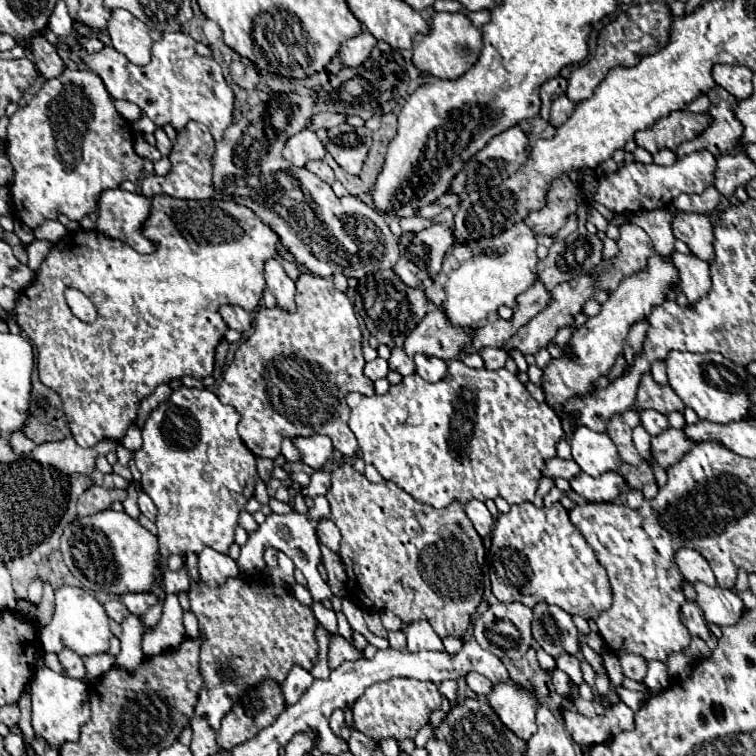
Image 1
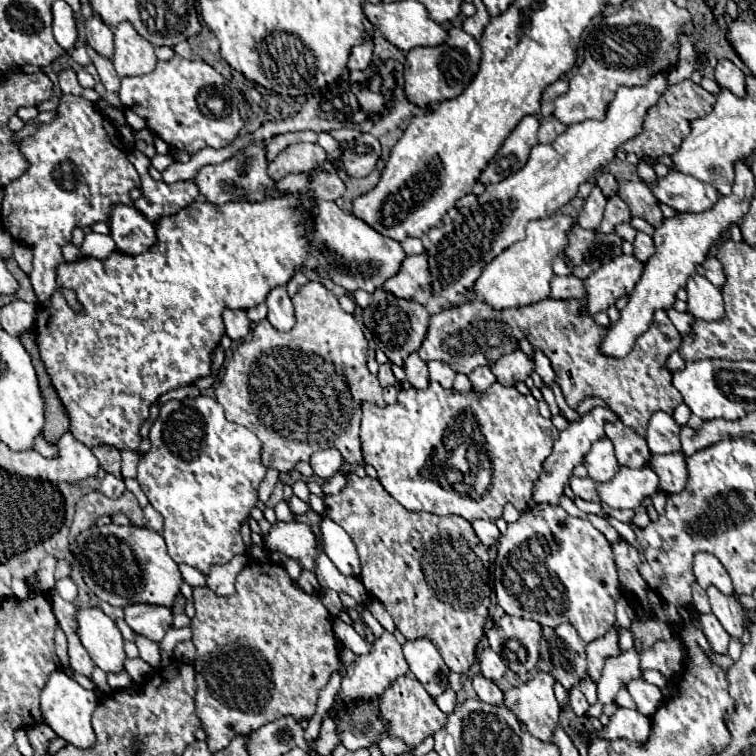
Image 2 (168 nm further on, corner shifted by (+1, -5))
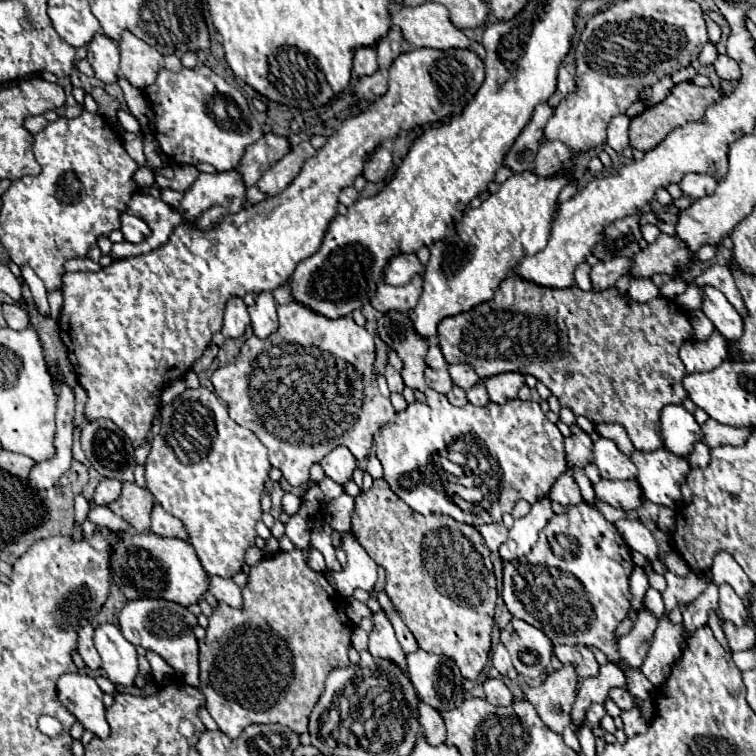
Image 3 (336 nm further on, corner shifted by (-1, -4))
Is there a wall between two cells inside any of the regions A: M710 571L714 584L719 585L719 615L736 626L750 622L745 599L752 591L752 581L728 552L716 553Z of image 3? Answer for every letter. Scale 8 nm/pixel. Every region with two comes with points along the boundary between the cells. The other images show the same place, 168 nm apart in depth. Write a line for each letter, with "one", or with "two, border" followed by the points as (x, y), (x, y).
A: two, border (719, 585), (724, 582), (727, 583), (744, 599)

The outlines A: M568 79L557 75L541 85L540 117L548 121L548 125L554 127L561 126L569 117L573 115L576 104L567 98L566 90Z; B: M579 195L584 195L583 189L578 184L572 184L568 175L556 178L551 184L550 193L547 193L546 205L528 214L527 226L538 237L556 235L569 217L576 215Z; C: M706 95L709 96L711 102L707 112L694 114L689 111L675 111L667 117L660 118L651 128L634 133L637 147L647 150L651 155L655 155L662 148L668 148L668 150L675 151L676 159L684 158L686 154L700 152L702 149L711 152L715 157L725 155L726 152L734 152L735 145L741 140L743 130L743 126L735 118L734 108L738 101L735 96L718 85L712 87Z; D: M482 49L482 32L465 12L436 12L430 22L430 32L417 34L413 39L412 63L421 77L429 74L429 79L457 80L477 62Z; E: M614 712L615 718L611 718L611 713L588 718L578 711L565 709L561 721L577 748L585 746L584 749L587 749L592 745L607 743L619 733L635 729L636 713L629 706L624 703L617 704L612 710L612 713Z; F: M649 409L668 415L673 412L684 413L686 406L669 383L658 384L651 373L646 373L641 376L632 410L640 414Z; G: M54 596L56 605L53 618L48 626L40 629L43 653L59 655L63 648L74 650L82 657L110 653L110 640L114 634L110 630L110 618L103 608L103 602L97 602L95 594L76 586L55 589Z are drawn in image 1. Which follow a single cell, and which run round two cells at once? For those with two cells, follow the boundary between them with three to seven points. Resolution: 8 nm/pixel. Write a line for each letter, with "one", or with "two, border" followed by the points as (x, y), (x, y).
A: two, border (565, 95), (561, 94), (552, 103), (549, 109), (548, 120)
B: one
C: two, border (706, 112), (712, 117), (713, 121), (696, 137), (680, 144), (676, 150)
D: one
E: one
F: one
G: one

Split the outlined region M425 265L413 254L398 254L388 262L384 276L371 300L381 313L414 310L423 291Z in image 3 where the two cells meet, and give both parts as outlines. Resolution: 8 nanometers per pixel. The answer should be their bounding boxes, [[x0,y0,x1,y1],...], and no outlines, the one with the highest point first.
[[381,254,425,286],[371,275,423,313]]

